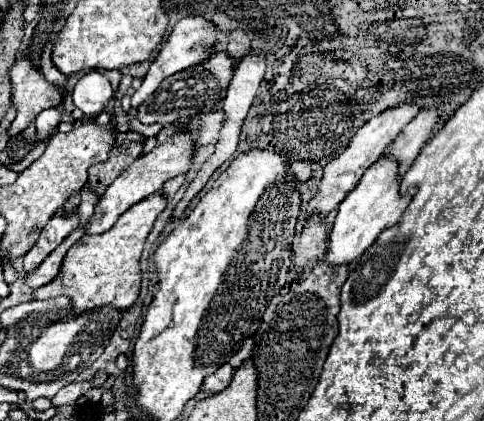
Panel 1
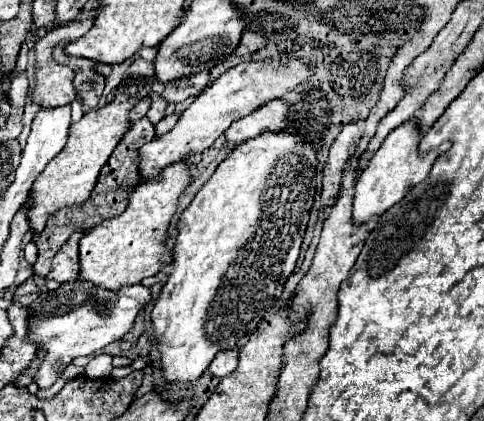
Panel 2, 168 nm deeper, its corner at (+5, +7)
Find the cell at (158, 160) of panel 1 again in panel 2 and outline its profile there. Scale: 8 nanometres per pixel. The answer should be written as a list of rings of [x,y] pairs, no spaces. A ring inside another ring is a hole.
[[[283,58],[283,60],[245,60],[235,68],[227,70],[221,78],[217,78],[211,86],[203,90],[201,96],[183,112],[177,126],[151,140],[141,148],[141,176],[143,180],[153,180],[161,174],[161,170],[169,164],[183,160],[189,154],[197,154],[207,150],[229,126],[233,120],[239,120],[257,108],[265,106],[271,100],[283,98],[287,92],[297,88],[299,84],[307,82],[313,74],[313,66],[305,58]]]

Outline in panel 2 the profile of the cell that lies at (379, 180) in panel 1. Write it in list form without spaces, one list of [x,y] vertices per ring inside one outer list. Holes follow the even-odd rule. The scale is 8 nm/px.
[[[411,118],[411,120],[403,122],[401,126],[397,126],[383,140],[381,148],[373,154],[373,158],[369,160],[369,164],[365,166],[365,170],[361,172],[361,176],[357,178],[357,184],[355,184],[353,220],[357,224],[369,222],[373,216],[383,214],[393,204],[397,204],[415,184],[419,184],[421,180],[427,178],[429,168],[433,166],[433,162],[437,160],[437,156],[441,156],[443,152],[447,152],[451,148],[451,142],[445,142],[437,150],[431,150],[429,154],[421,156],[419,154],[419,140],[421,140],[421,132],[417,128],[417,120],[415,118]]]

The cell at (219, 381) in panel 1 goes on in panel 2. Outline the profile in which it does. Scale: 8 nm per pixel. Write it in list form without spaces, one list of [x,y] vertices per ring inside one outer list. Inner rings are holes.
[[[231,348],[231,350],[219,352],[213,358],[213,364],[209,366],[209,370],[213,376],[223,378],[223,376],[229,376],[237,368],[237,364],[239,364],[239,348]]]

